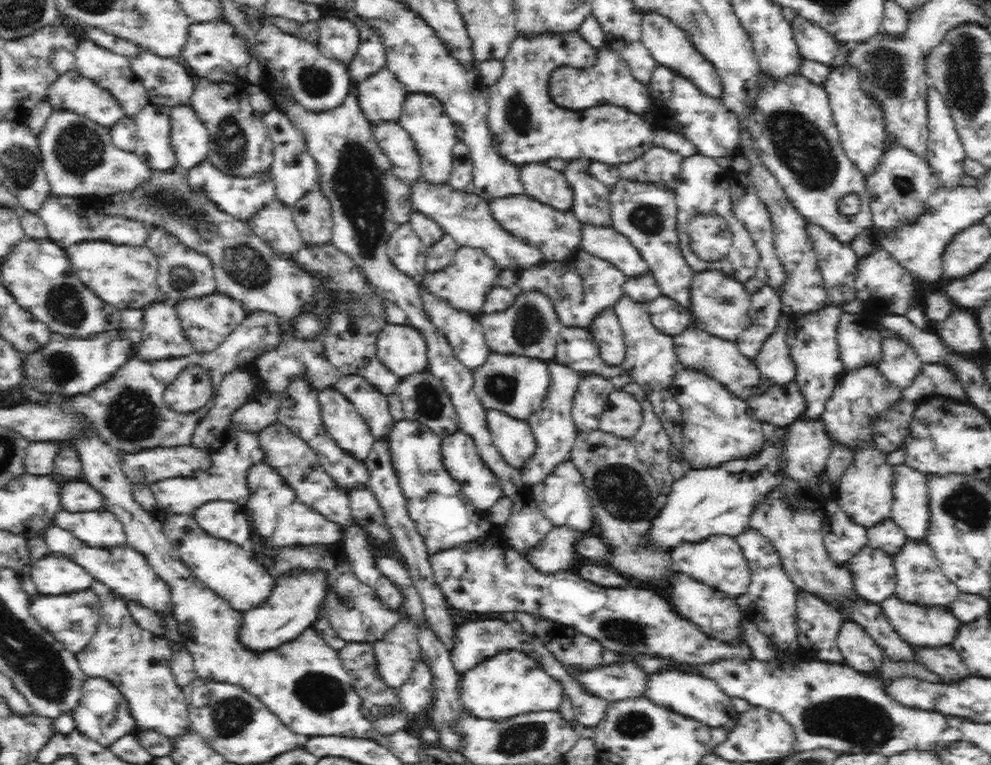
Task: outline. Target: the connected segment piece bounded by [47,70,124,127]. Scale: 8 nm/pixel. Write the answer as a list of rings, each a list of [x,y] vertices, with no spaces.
[[[68,70],[48,88],[47,96],[55,110],[68,110],[88,117],[102,126],[111,127],[123,116],[123,107],[114,96],[75,70]]]

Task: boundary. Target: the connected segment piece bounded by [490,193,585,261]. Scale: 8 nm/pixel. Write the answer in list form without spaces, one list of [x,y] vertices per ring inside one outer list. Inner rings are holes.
[[[526,193],[504,195],[490,200],[492,215],[500,221],[504,229],[512,231],[516,237],[540,247],[544,260],[559,261],[572,255],[582,242],[582,230],[585,223],[580,221],[571,209],[561,211],[530,197]]]

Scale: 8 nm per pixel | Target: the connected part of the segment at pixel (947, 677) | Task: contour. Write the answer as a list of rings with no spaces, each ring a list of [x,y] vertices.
[[[944,646],[940,649],[915,647],[915,654],[918,662],[925,665],[930,672],[938,674],[944,683],[958,682],[970,676],[970,669],[952,646]]]

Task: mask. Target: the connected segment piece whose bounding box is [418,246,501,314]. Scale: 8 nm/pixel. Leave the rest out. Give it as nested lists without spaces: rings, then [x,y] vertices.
[[[458,246],[453,262],[437,271],[425,271],[418,280],[425,292],[452,306],[452,309],[466,313],[482,313],[487,292],[496,285],[501,268],[485,250],[472,246]]]

